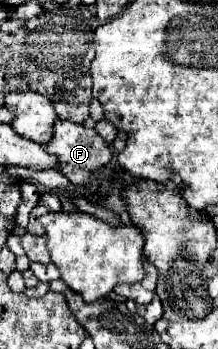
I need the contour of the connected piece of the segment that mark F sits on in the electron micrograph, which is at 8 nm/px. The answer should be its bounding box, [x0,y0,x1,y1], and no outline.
[45,119,111,185]

